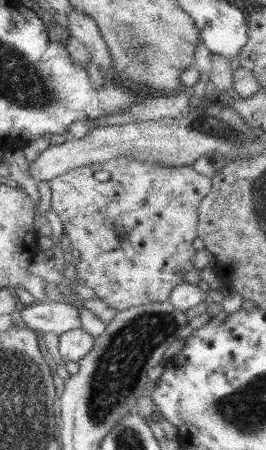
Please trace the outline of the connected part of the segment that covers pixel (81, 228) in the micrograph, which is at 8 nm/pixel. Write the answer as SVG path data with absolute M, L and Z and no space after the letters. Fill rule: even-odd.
M124 156L103 164L93 163L71 169L62 177L51 179L48 184L52 193L52 209L63 222L72 249L81 254L80 258L75 259L79 279L93 289L96 297L117 311L168 300L171 290L185 282L185 272L195 268L193 241L198 237L198 207L211 191L212 181L191 166L163 166ZM96 171L109 172L111 179L104 183L97 181L94 177Z

